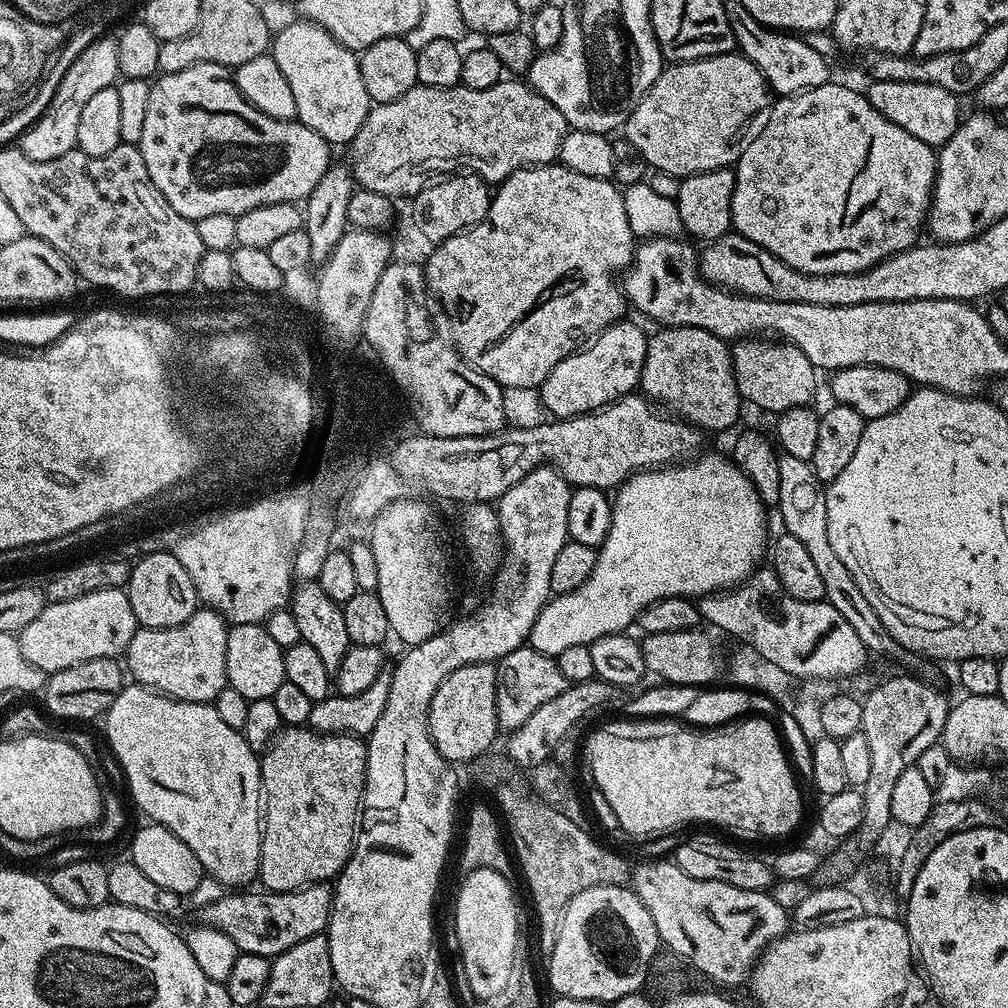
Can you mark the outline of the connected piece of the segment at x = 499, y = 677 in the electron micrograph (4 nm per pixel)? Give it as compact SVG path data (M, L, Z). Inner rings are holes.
M525 646L506 654L495 661L496 670L496 723L501 729L520 728L538 706L550 702L550 698L558 698L562 690L566 690L570 681L558 670L553 657L542 654L530 646Z

